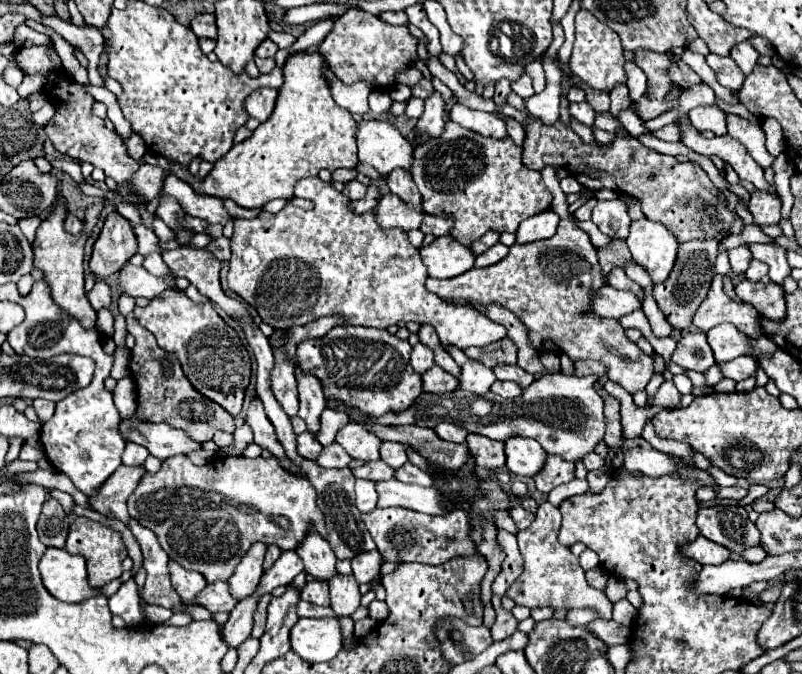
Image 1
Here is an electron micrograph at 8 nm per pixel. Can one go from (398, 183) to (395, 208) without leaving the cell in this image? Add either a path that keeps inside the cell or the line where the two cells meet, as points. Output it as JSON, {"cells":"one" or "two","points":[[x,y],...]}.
{"cells":"two","points":[[391,192],[394,193],[397,197],[400,197],[403,200],[403,203],[406,203],[407,205],[412,205],[415,207],[422,206]]}

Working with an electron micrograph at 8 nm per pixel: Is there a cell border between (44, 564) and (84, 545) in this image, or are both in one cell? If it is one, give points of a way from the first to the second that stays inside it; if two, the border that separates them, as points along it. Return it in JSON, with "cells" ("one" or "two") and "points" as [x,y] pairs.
{"cells":"two","points":[[65,548],[65,551],[68,551],[70,554],[79,554],[85,558],[89,585],[93,587],[93,589],[101,590]]}

